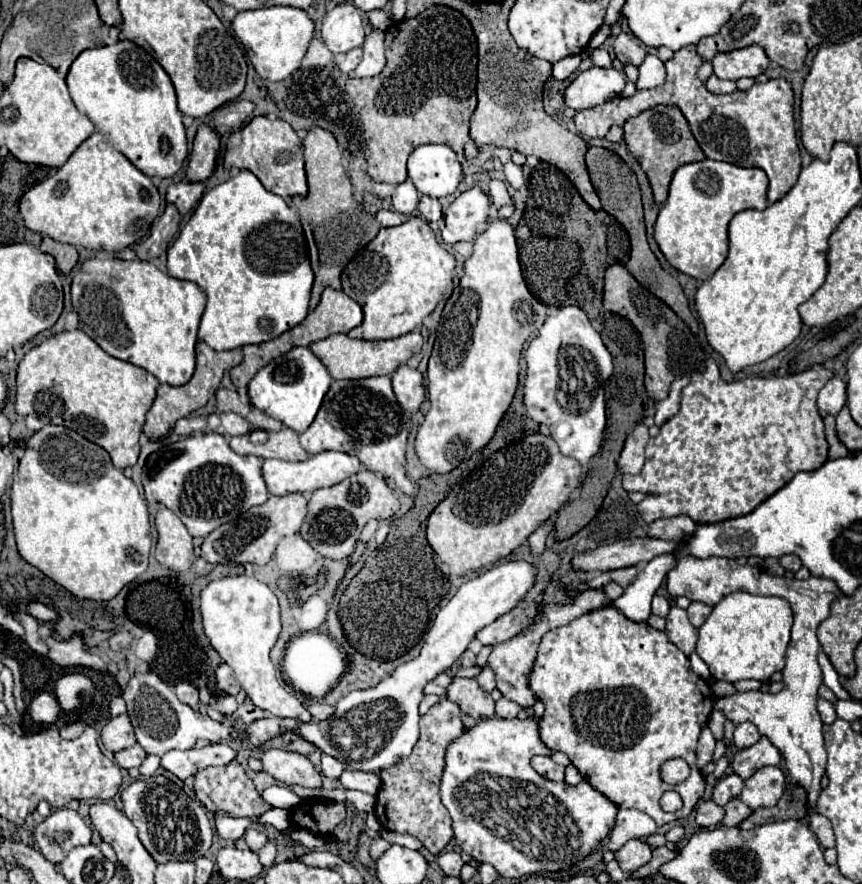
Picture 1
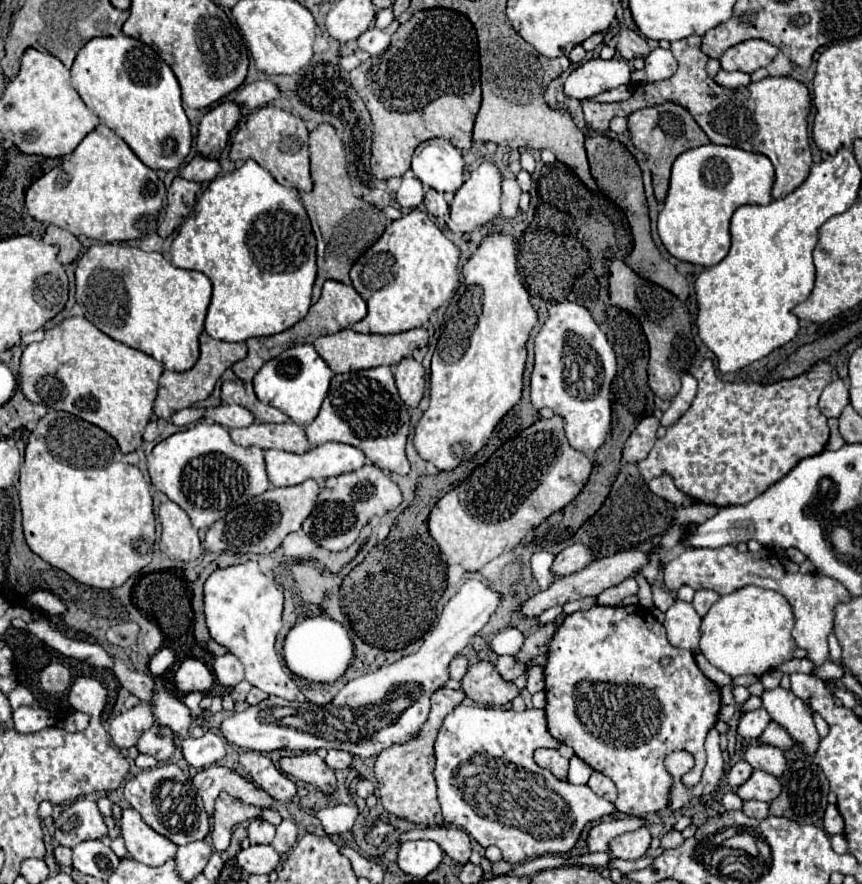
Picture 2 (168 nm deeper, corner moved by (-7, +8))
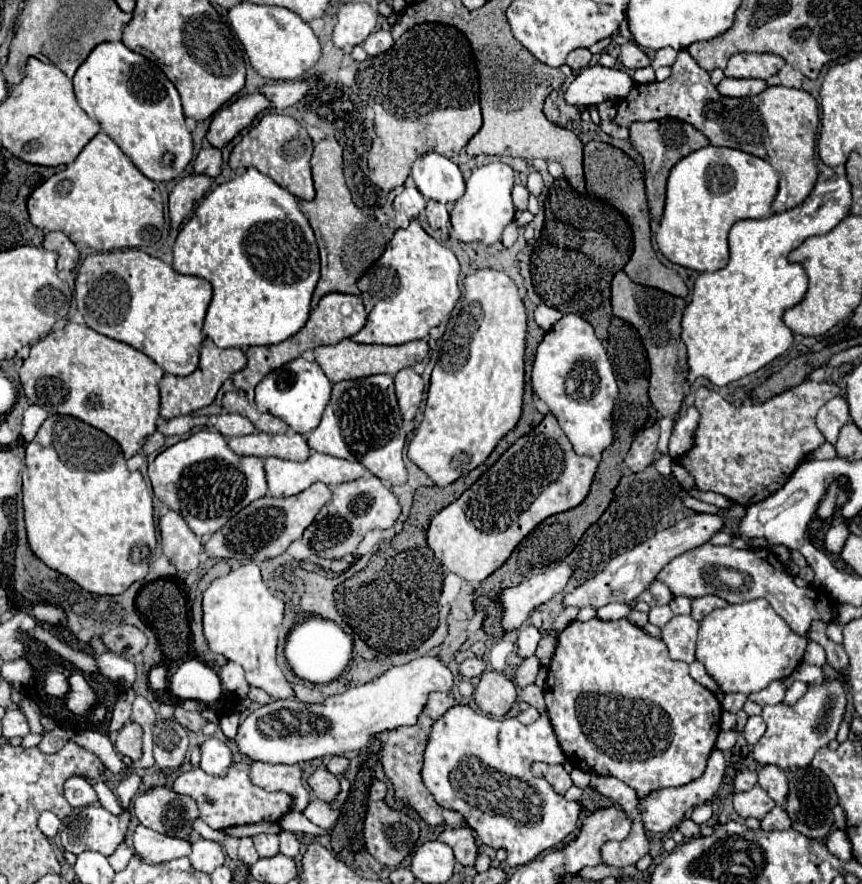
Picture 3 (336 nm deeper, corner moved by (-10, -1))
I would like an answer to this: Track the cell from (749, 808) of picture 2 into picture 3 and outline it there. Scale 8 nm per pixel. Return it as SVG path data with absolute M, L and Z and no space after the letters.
M773 807L763 819L761 819L761 829L763 831L773 831L773 829L789 829L791 819L787 817L783 807Z

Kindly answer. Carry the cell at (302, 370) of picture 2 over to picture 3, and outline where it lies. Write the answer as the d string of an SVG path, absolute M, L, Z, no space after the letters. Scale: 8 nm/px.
M297 357L287 365L271 371L255 387L257 409L283 419L293 431L301 435L311 433L319 425L323 409L329 403L329 399L331 399L331 383L327 375L321 371L321 367L315 361L307 361L303 357Z

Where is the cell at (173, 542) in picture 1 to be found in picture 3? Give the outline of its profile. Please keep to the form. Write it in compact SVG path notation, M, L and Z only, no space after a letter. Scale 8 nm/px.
M167 511L161 515L159 531L163 555L177 567L177 571L189 573L199 567L201 539L197 539L177 511Z

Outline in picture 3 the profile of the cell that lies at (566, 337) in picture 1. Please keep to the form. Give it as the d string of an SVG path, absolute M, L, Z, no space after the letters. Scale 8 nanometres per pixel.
M570 313L563 315L543 337L533 363L533 393L549 405L549 411L557 417L563 433L569 437L573 449L577 455L589 455L593 459L601 459L601 453L611 445L613 441L613 403L619 395L617 379L613 375L613 367L609 363L609 357L605 353L605 347L595 337L593 327L579 315Z

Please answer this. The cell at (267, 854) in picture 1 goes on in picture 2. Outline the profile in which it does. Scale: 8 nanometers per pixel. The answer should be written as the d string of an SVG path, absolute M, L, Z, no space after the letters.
M284 820L278 828L276 828L276 836L272 840L272 848L278 852L278 854L286 854L294 844L296 844L296 838L298 838L298 828L294 822L290 820Z

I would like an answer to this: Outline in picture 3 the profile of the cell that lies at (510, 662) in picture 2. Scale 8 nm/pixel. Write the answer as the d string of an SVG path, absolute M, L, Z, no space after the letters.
M535 655L523 659L523 663L517 667L517 673L515 673L515 685L521 687L521 689L531 685L535 681L537 673L539 673L539 667L541 667L541 663Z

